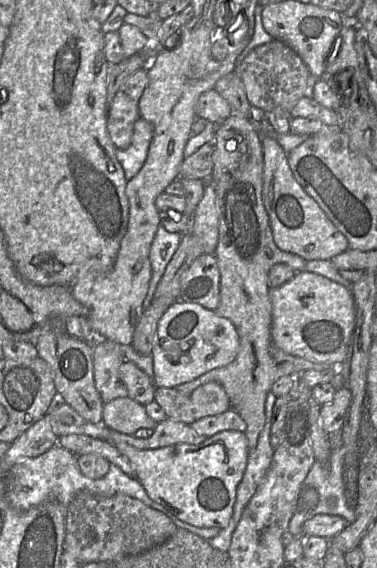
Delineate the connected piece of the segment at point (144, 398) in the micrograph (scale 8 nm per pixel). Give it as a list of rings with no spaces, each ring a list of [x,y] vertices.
[[[124,362],[119,368],[119,376],[127,388],[129,398],[144,406],[154,400],[154,382],[136,364]]]

